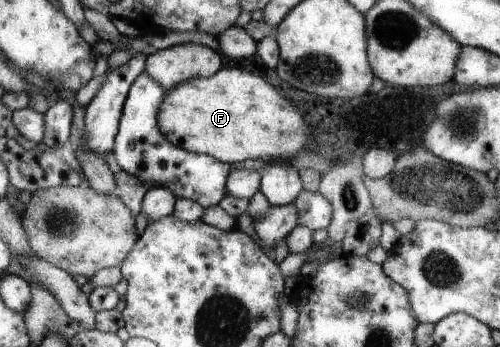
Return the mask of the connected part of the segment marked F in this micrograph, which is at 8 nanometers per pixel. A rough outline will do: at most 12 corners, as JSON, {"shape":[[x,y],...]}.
{"shape":[[236,68],[165,92],[170,144],[229,165],[310,144],[296,106]]}

